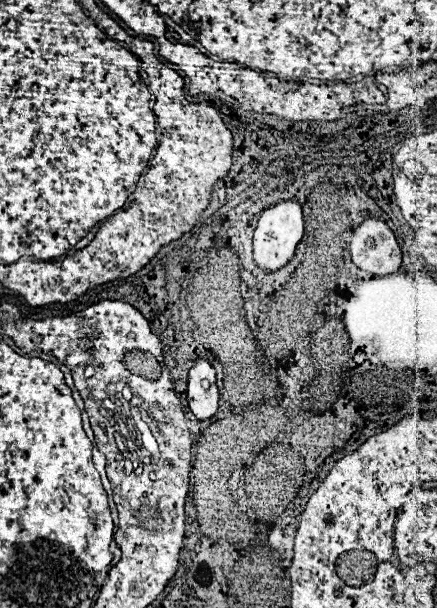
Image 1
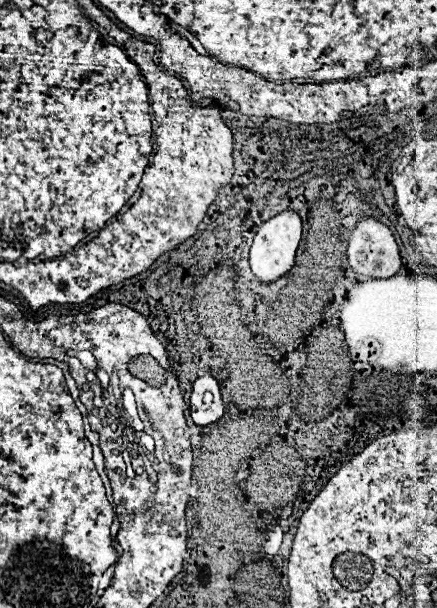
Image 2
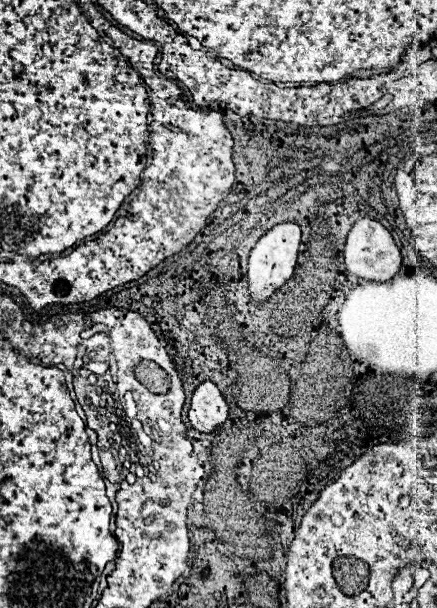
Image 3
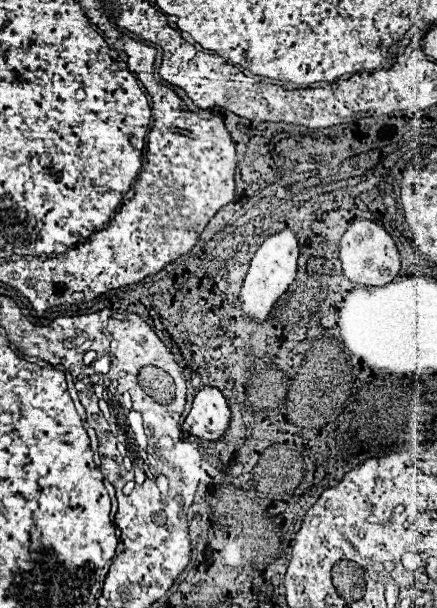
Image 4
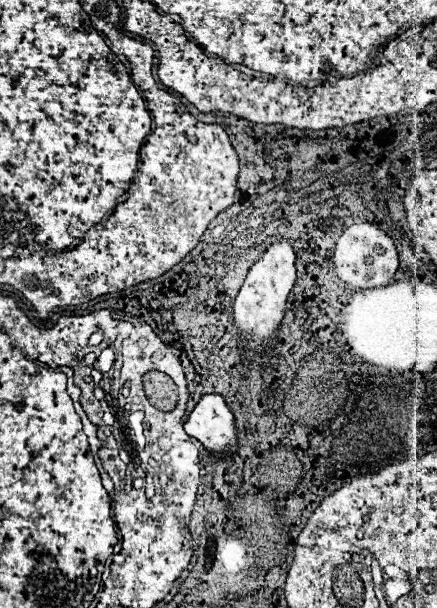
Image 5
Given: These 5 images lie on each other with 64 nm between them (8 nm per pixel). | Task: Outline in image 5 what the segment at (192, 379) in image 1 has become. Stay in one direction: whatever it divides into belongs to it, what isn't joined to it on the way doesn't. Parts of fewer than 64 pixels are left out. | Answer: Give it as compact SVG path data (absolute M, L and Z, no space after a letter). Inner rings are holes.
M204 394L186 418L184 430L198 438L210 452L236 452L234 416L220 394Z

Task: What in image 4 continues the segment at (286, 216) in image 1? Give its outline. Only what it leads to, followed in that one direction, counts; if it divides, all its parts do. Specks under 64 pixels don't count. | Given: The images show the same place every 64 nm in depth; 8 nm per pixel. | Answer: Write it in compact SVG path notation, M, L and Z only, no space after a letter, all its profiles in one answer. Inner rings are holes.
M284 228L278 234L268 236L260 248L256 250L248 274L244 278L244 286L242 286L242 310L246 316L250 316L252 320L264 320L272 314L272 308L276 304L276 300L288 290L288 286L294 282L296 278L296 260L300 256L298 250L298 234L290 228Z

